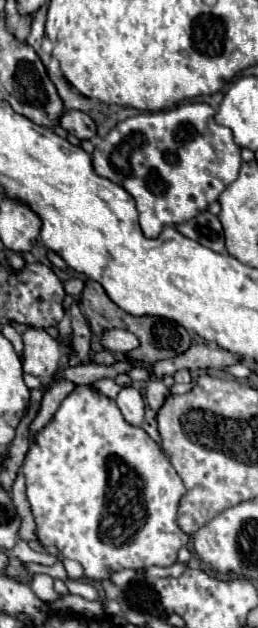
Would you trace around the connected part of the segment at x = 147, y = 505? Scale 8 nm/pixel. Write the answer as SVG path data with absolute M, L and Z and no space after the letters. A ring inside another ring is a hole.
M77 385L75 391L65 397L65 401L59 405L57 413L53 415L51 423L41 433L35 435L35 439L33 439L33 443L29 447L29 453L25 457L25 465L21 469L23 469L25 477L27 477L27 499L31 503L35 523L39 527L39 531L37 531L39 541L45 547L51 547L51 545L57 547L65 555L65 559L79 561L83 565L83 569L85 569L87 579L91 579L91 577L111 579L111 575L121 571L121 569L143 569L143 567L149 567L149 565L169 567L169 565L173 565L177 561L179 549L189 543L189 535L183 533L181 527L177 525L177 505L179 505L181 497L185 495L183 479L175 473L173 465L161 453L161 447L143 429L129 425L123 419L117 403L113 399L109 399L107 395L103 395L101 391L97 391L95 387L91 387L91 385Z

